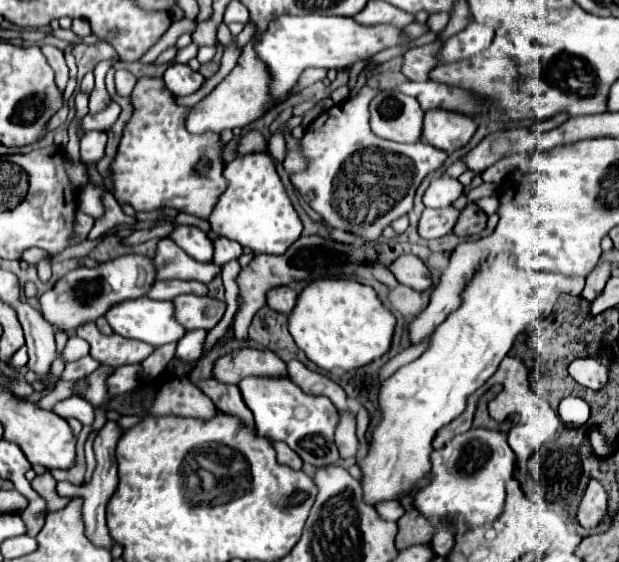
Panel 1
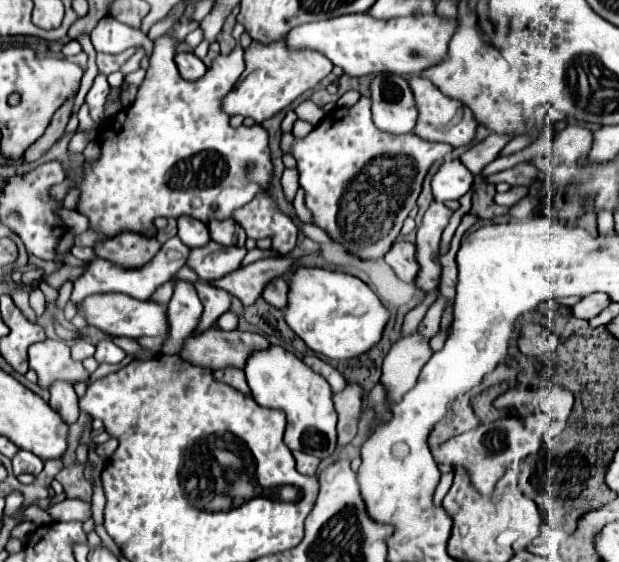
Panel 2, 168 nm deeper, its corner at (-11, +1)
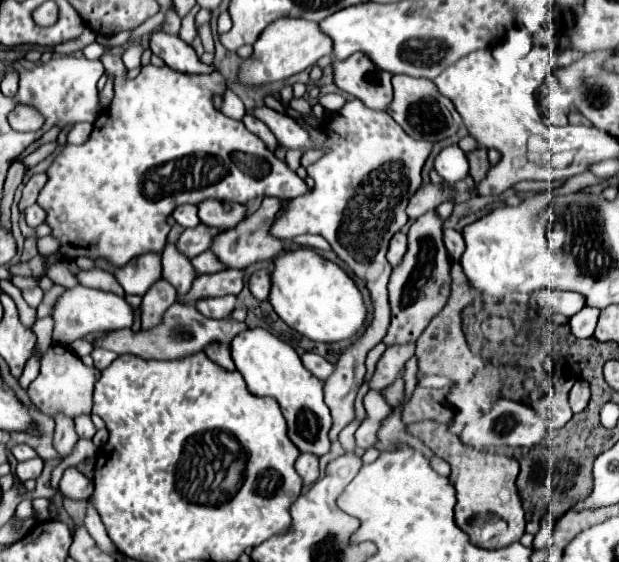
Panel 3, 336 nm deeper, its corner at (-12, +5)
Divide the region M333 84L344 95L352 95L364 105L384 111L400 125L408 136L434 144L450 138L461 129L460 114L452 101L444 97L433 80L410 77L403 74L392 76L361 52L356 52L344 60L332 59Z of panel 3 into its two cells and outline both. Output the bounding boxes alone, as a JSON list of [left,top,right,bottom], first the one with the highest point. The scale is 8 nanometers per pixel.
[[332,52,392,112],[386,74,461,144]]

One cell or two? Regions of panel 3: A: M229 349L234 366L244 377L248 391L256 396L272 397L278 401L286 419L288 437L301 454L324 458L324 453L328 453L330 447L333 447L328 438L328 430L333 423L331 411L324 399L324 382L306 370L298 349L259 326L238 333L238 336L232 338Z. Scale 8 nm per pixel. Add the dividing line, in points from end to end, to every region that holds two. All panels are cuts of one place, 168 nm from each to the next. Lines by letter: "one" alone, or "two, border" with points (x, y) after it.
A: one

